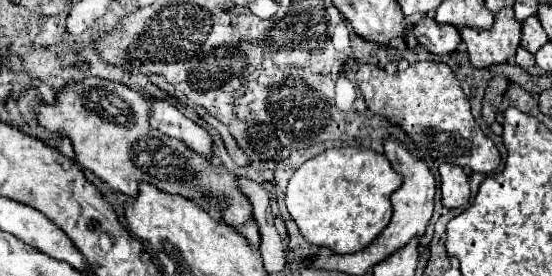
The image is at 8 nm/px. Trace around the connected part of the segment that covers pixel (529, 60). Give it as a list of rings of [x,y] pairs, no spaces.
[[[519,47],[517,57],[515,57],[515,63],[517,63],[519,67],[523,67],[523,69],[529,69],[529,67],[535,65],[535,55],[531,55],[531,53],[527,53],[523,47]]]

